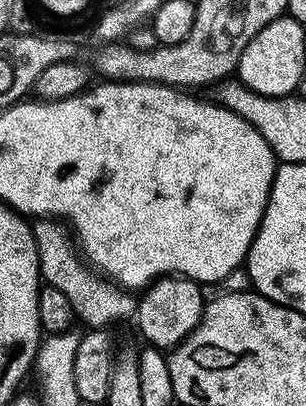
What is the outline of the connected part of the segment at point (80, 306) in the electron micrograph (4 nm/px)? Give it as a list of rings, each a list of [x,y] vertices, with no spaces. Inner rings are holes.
[[[39,218],[32,223],[35,248],[39,256],[39,268],[44,285],[59,288],[67,296],[73,309],[73,317],[85,328],[109,328],[112,322],[137,317],[137,298],[106,280],[81,257],[70,231],[60,221]]]

